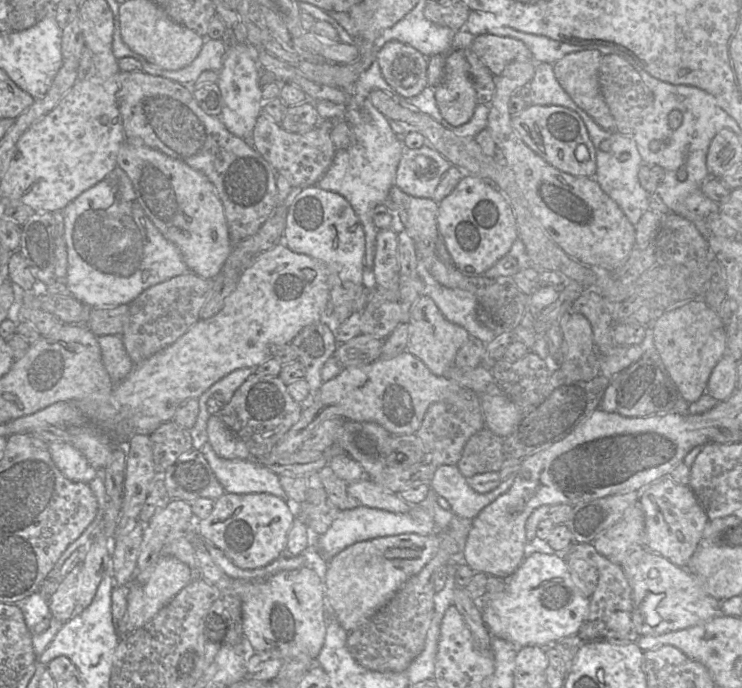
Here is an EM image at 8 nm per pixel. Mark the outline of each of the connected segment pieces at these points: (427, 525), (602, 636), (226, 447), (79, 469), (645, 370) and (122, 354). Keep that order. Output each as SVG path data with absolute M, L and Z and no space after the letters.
M422 504L413 506L408 513L394 513L360 505L339 511L326 533L316 538L316 548L326 561L330 561L336 554L356 542L404 533L426 536L435 532L434 518Z
M573 543L563 551L556 551L564 559L584 559L597 569L597 587L590 597L589 611L581 625L578 636L584 640L605 640L615 643L635 643L640 635L632 620L632 592L622 567L600 555L592 543Z
M210 415L207 421L207 435L207 442L222 458L247 460L251 455L245 443L231 433L218 415Z
M49 442L48 450L59 471L70 481L89 484L97 475L85 456L66 442Z
M641 358L618 374L616 412L622 416L647 417L673 412L679 398L679 391L663 365L649 358Z
M118 335L98 337L102 361L114 384L121 382L135 366Z

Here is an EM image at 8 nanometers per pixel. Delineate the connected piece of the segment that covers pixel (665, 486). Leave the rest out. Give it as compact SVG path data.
M670 477L660 478L641 493L638 504L645 518L645 546L675 566L687 568L709 521L705 510L688 485L676 484Z

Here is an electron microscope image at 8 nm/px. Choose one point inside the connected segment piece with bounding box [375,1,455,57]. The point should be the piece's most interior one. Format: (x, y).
(414, 29)

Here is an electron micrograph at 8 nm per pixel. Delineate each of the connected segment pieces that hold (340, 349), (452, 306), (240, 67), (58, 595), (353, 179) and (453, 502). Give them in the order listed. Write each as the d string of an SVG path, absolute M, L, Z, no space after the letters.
M359 334L351 340L339 343L334 356L342 368L365 365L379 359L384 339Z
M437 283L433 286L425 284L425 294L433 299L448 321L462 326L470 336L482 340L484 344L492 341L497 335L495 330L478 321L477 308L480 302L473 293Z
M237 43L228 49L223 60L223 66L218 72L217 85L221 91L223 108L218 116L228 131L244 139L252 145L253 130L257 118L263 113L264 100L259 86L261 68L259 67L253 48L248 43Z
M76 565L68 575L60 581L56 591L48 597L48 605L52 615L61 622L73 617L76 605L75 586L82 568Z
M363 101L361 114L357 109L346 109L343 120L352 127L355 142L346 149L337 150L331 166L318 181L317 186L342 195L352 206L365 233L365 265L372 269L375 257L375 241L379 229L374 225L372 210L384 204L390 189L395 185L396 171L405 149L401 136L395 134L388 119L378 111L371 101Z
M441 465L435 471L430 488L447 500L450 510L458 517L473 519L479 512L505 493L513 484L516 474L511 473L493 490L476 492L456 465Z

